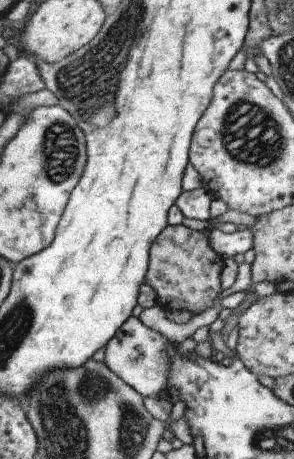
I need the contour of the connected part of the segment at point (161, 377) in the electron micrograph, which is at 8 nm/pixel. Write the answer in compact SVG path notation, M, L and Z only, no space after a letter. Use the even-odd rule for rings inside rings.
M131 316L104 346L103 363L142 397L160 396L161 390L165 390L171 364L168 356L169 345L171 342L167 341L162 334L148 329L139 322L138 318Z

